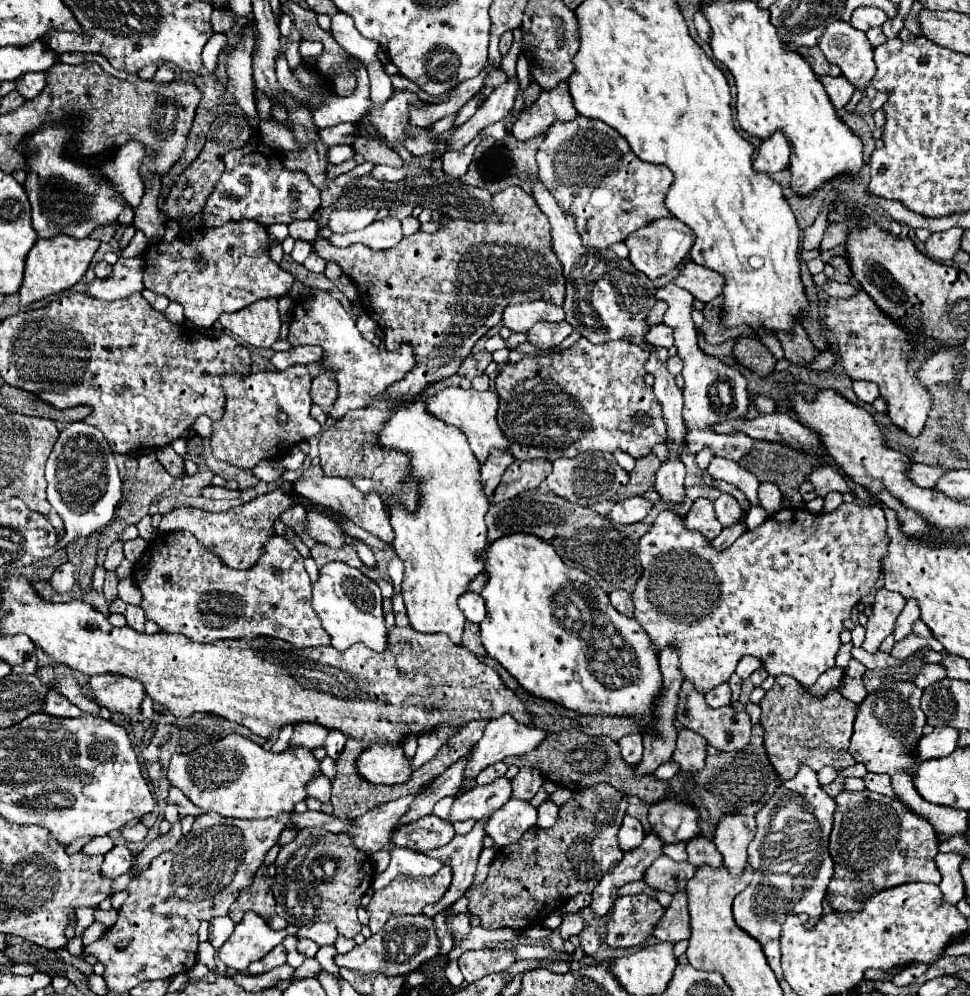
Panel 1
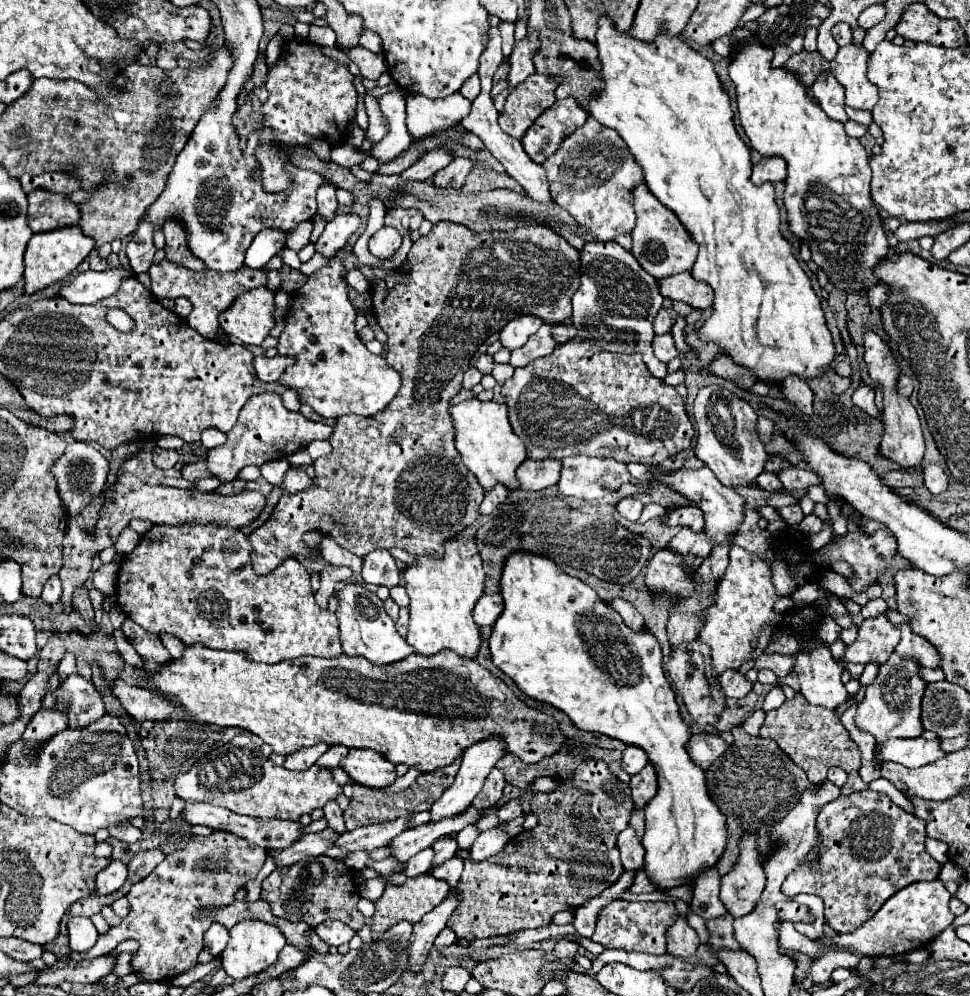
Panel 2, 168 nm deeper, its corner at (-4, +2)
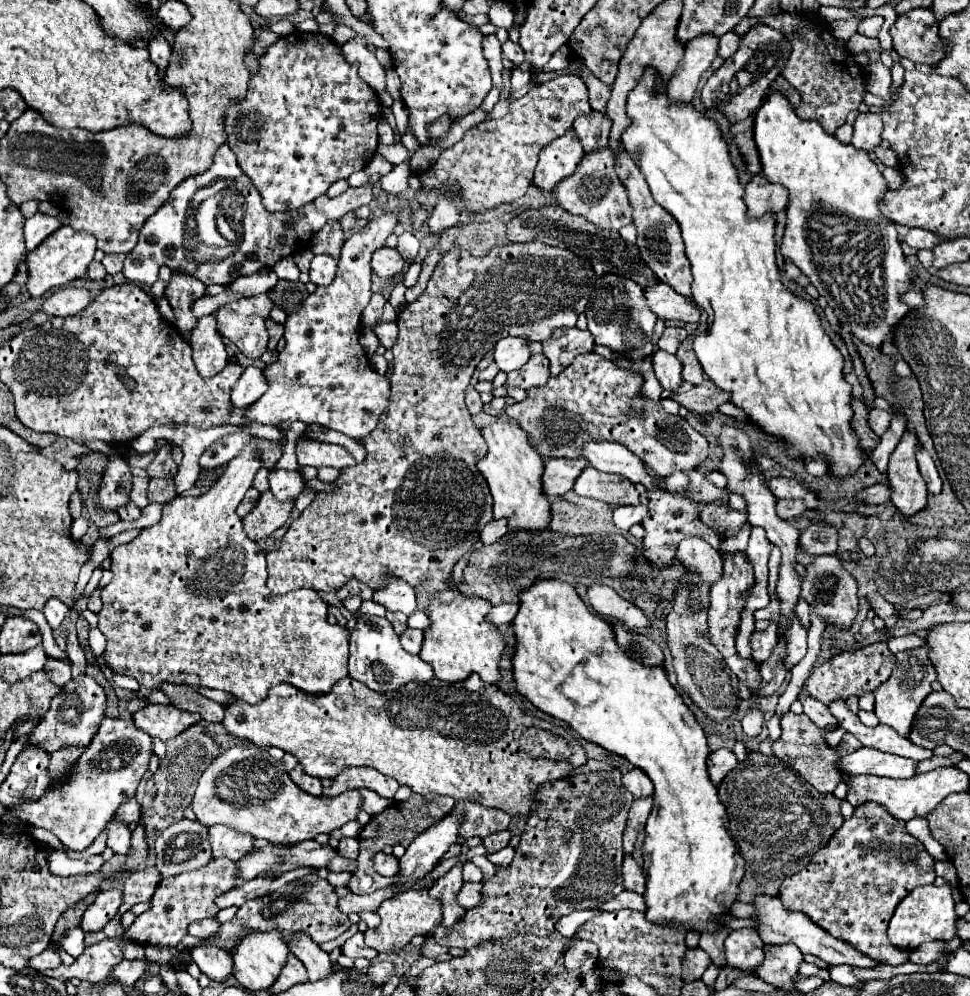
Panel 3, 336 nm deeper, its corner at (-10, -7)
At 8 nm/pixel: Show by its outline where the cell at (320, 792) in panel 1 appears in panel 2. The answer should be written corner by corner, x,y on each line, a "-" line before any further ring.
332,801
330,805
326,805
324,815
326,815
328,827
330,827
332,831
338,831
338,833
346,831
346,827
344,827
344,817
342,817
342,809
338,807
338,803
336,803
336,801

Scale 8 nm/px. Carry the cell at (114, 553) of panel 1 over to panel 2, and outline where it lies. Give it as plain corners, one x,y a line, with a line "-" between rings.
106,563
102,565
94,577
92,577
92,585
94,589
98,589
104,595
112,595
114,593
114,581
118,575
118,563

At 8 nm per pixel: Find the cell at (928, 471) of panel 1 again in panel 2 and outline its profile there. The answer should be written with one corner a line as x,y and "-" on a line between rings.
890,471
890,473
884,473
882,475
882,481
886,485
890,485
892,489
896,487
918,487
922,485
922,475
918,471
914,473
906,473
906,471

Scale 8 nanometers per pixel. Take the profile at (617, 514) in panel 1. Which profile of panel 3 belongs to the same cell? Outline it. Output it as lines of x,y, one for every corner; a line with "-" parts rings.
644,504
638,506
618,506
614,510
614,524
622,530
628,532
634,524
640,524
648,514
648,508

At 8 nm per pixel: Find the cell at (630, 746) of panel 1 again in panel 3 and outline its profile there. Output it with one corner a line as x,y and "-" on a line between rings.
632,768
630,772
626,772
622,776
624,786
634,794
634,798
642,798
642,796
650,796
654,792
654,784
652,780
640,770
640,768

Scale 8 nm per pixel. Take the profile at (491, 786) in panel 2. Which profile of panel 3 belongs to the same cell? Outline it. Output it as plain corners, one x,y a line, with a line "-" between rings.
468,804
466,808
466,820
460,828
460,836
470,838
470,836
488,836
494,834
498,830
508,828
510,818
508,814
504,814
504,810
492,810
488,806
476,806
476,804

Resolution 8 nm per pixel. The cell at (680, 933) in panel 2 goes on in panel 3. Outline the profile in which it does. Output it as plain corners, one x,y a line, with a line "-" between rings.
688,948
682,958
682,978
684,980
698,980
704,974
708,964
710,964
710,960
708,960
708,954
704,954
704,950

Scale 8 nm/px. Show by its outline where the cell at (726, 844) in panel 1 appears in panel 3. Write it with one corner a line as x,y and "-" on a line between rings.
756,896
756,900
752,900
752,906
756,908
756,914
750,916
750,920
756,922
756,930
762,938
762,942
772,942
772,944
796,944
802,954
812,954
812,956
818,956
820,960
836,966
836,964
850,964
850,966
858,966
858,968
874,968
878,962
860,954
858,950
854,950
850,944
830,936
826,930
820,930
820,926
816,926
806,914
800,914
800,912
790,912
790,910
784,910
784,904
780,902
778,896

